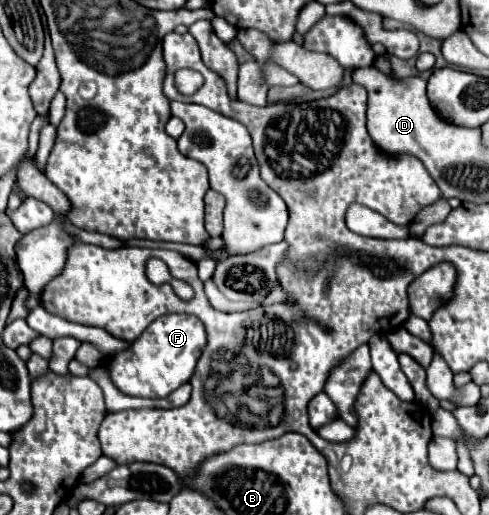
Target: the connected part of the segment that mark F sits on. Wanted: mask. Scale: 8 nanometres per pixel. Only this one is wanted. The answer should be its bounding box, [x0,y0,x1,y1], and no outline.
[103,314,207,398]

